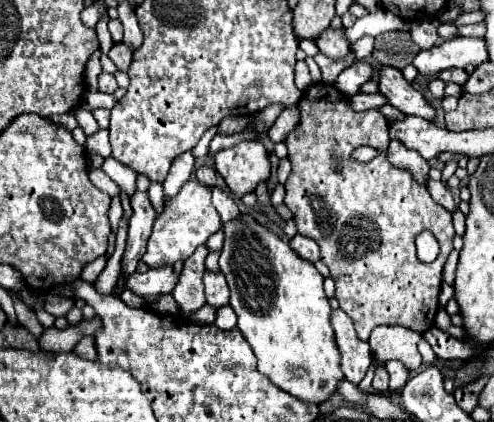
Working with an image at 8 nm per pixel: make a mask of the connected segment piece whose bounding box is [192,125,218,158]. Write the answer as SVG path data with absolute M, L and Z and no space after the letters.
M218 125L208 129L201 137L196 146L192 149L195 158L203 157L209 153L209 145L214 136L217 134Z

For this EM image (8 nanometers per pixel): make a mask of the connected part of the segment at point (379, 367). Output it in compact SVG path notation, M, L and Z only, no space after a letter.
M374 361L374 365L376 365L376 371L374 371L372 387L374 387L378 393L386 393L386 391L388 391L388 371L386 371L386 367L384 367L380 361Z

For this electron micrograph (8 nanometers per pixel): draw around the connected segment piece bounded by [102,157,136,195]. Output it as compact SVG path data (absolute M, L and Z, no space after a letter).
M106 157L104 163L102 163L102 171L104 171L122 191L126 191L128 195L134 195L134 191L136 191L136 173L134 173L130 167L126 167L126 165L114 161L112 157Z

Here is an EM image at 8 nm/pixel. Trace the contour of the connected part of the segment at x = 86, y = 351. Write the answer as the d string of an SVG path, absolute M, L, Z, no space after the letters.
M84 337L76 347L74 353L84 355L84 359L96 359L96 351L92 349L92 337Z

